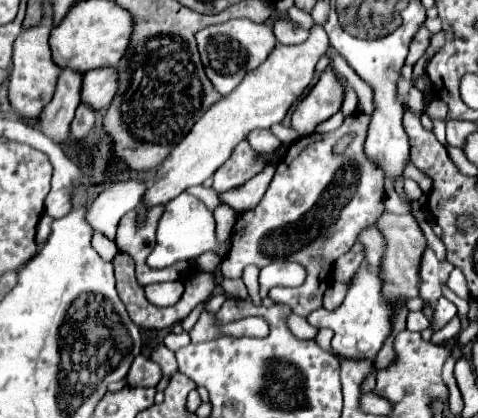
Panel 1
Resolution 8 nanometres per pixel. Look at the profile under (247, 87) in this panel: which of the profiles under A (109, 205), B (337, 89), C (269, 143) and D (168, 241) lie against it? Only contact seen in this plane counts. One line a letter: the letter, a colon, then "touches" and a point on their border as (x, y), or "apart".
A: touches (141, 196)
B: touches (299, 100)
C: touches (256, 129)
D: touches (174, 197)

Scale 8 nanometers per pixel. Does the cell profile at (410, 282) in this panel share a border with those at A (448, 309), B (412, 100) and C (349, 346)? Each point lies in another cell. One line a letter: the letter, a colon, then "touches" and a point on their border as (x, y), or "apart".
A: apart
B: apart
C: touches (387, 300)

